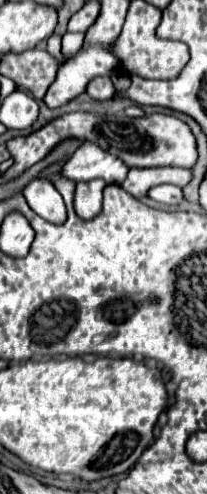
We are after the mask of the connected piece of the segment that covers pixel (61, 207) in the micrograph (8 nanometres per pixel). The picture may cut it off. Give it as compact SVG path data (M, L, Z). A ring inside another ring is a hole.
M36 179L24 189L28 205L50 223L66 221L66 207L62 196L50 181Z

